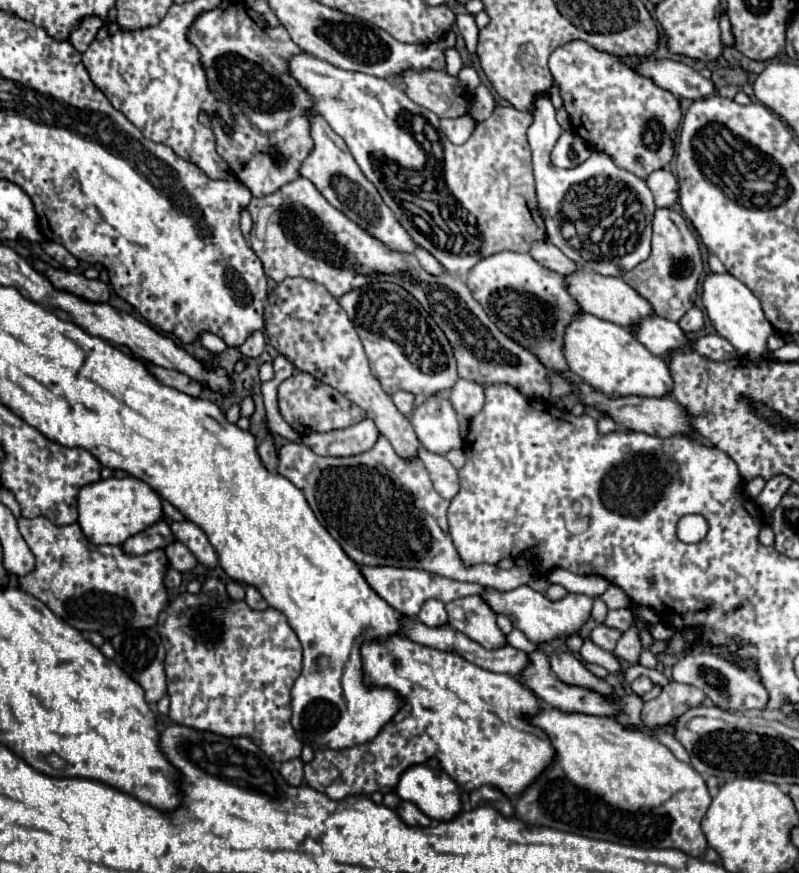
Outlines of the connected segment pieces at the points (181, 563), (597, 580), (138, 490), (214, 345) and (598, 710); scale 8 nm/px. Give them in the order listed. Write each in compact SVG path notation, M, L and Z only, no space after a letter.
M175 542L175 544L167 546L165 554L169 558L169 566L173 566L179 572L189 572L189 570L193 570L199 564L197 558L193 556L193 552L181 542Z
M553 570L553 574L547 574L549 582L565 586L569 592L585 594L589 598L599 598L607 588L609 582L601 576L577 576L569 574L569 570Z
M135 476L99 480L95 484L81 488L79 492L77 522L83 534L93 544L111 544L111 546L119 544L121 546L127 538L147 530L149 526L161 520L163 520L163 506L161 506L159 492Z
M203 334L201 336L201 344L209 350L209 352L213 352L213 354L223 354L225 350L227 350L227 346L225 346L225 342L221 340L221 338L217 338L215 334Z
M535 650L535 652L529 652L527 654L529 662L527 666L521 670L521 674L517 674L517 680L521 684L525 684L541 702L545 702L547 706L553 706L553 708L559 708L563 712L581 712L581 714L593 714L593 716L609 716L609 718L617 718L623 708L625 708L625 702L621 698L613 698L613 696L605 696L601 692L595 692L595 690L589 690L589 688L583 688L583 686L571 686L571 684L565 684L561 682L559 678L555 678L551 674L551 668L549 668L549 662L547 662L547 654L541 652L541 650Z

